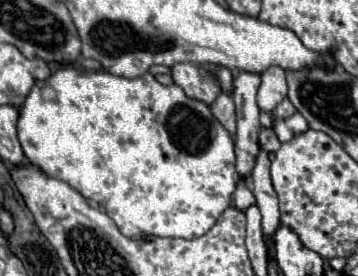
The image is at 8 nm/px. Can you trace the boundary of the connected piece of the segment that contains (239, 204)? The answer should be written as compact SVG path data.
M243 177L237 179L237 189L233 193L233 207L239 211L247 211L251 205L255 205L255 197L253 191L249 189L247 181Z

